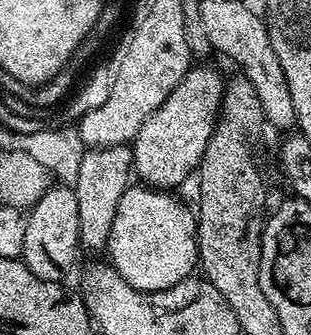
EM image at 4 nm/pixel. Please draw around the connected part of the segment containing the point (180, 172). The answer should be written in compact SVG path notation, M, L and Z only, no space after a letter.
M199 63L188 69L186 75L173 87L173 91L145 119L141 131L135 136L133 142L133 173L142 184L164 191L178 190L178 185L186 179L187 176L194 174L199 167L199 161L205 155L205 147L211 142L211 136L215 130L215 122L219 120L219 114L223 107L223 86L225 77L222 77L215 69L206 69L206 64Z

